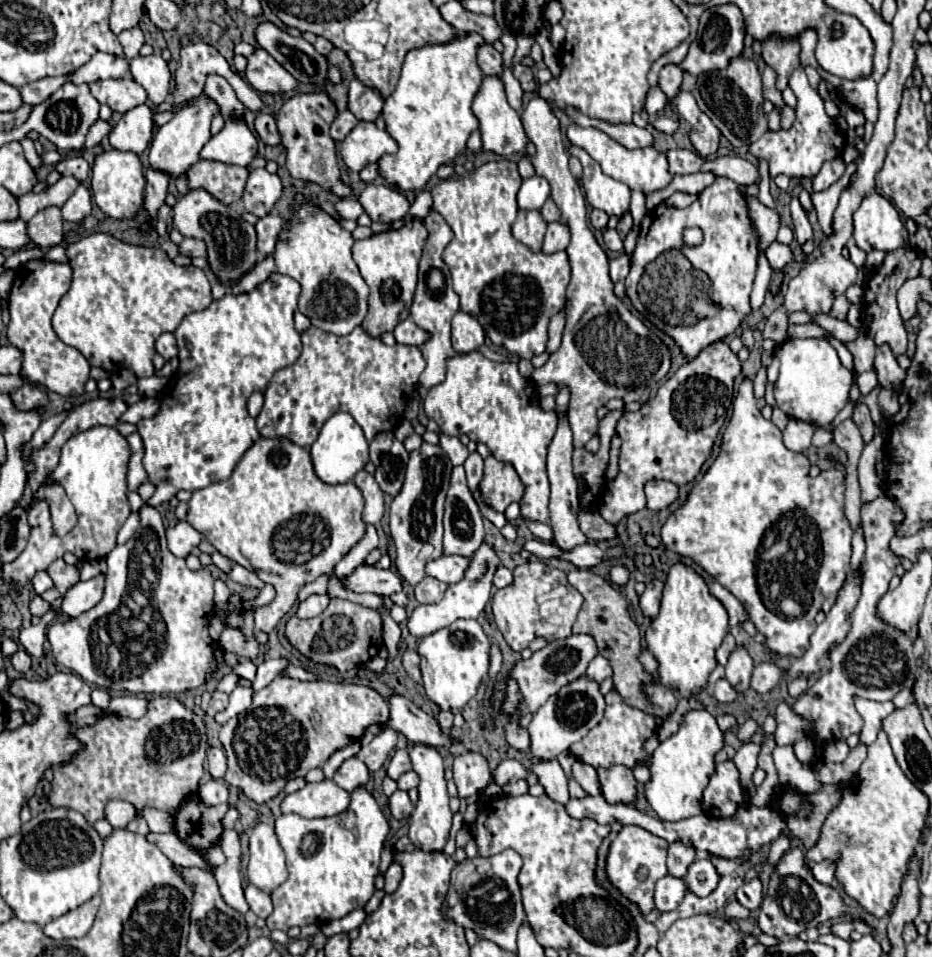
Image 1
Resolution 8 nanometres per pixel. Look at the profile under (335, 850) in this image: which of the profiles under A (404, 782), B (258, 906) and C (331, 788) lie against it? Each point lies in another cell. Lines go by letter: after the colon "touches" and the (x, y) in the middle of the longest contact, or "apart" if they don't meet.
A: apart
B: touches (272, 906)
C: touches (319, 817)

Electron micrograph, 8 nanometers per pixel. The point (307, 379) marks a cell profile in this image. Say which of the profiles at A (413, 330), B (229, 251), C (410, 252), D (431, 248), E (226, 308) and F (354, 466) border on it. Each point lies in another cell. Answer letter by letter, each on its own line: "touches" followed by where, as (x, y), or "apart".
A: touches (407, 344)
B: apart
C: touches (368, 333)
D: touches (424, 366)
E: touches (286, 366)
F: touches (354, 421)

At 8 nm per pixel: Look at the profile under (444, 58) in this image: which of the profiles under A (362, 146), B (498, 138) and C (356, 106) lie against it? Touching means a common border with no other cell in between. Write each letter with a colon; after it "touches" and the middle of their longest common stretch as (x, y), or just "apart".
A: touches (394, 141)
B: touches (472, 102)
C: touches (382, 106)

